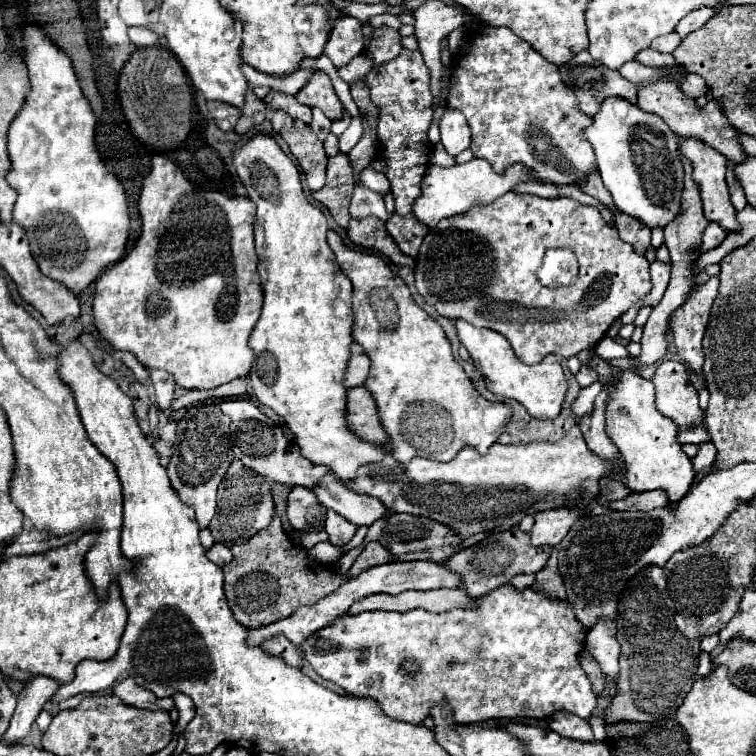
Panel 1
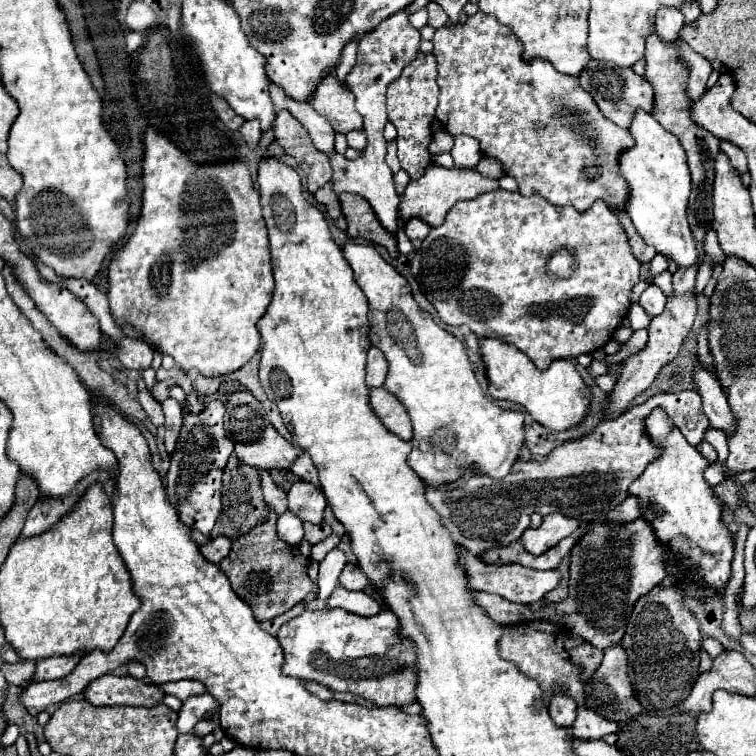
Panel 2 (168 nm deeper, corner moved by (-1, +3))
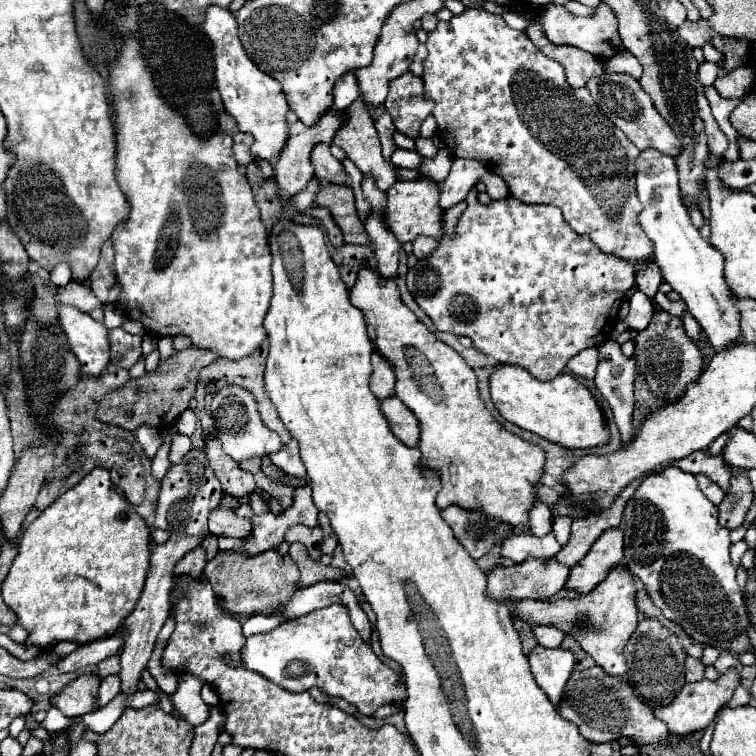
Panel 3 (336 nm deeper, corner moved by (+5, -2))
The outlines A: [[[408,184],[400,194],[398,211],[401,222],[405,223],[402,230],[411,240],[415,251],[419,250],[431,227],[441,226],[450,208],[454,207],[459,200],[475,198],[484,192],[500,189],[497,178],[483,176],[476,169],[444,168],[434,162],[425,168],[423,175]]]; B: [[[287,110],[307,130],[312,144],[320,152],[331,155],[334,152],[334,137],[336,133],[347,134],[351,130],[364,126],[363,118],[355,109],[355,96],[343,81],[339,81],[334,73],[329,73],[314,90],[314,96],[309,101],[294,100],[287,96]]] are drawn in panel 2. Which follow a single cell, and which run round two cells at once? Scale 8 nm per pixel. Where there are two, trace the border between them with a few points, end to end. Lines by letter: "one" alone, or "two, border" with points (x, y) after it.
A: two, border (406, 223), (410, 218), (418, 217), (430, 227)
B: two, border (308, 101), (323, 116), (336, 132)

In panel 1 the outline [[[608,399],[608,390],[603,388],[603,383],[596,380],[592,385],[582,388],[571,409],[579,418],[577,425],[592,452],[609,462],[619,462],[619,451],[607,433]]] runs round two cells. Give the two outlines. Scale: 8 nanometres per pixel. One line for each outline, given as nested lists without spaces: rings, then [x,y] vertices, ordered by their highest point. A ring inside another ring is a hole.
[[[596,380],[592,385],[582,388],[579,397],[573,403],[571,409],[572,412],[577,415],[577,418],[583,417],[583,415],[590,414],[593,410],[594,399],[596,396],[604,390],[603,383]]]
[[[604,389],[594,399],[590,414],[579,418],[580,429],[586,445],[595,453],[609,462],[619,462],[621,456],[614,442],[607,433],[606,411],[609,399],[608,390]]]

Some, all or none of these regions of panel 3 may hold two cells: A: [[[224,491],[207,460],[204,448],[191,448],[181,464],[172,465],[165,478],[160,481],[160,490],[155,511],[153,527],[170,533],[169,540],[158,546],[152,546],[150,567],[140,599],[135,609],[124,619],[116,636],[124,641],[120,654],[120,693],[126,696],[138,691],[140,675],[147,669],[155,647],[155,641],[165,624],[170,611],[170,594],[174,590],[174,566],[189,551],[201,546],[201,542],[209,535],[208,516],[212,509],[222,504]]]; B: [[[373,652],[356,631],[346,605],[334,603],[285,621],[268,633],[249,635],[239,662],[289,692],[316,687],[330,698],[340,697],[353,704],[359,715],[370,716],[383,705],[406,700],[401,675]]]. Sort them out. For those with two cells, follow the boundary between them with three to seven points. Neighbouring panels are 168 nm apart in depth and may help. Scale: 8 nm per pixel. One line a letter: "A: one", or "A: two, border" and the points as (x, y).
A: one
B: one

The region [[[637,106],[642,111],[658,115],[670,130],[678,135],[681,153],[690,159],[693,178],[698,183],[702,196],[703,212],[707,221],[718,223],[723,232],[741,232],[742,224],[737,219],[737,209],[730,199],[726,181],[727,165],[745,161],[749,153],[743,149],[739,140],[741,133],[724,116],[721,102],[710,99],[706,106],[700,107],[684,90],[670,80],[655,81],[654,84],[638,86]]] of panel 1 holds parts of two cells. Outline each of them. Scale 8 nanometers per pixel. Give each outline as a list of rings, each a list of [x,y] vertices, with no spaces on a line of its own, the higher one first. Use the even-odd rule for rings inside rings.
[[[661,80],[655,81],[654,84],[638,86],[637,106],[642,108],[642,111],[662,118],[662,121],[678,135],[678,138],[698,139],[707,147],[717,149],[731,164],[743,163],[749,156],[739,140],[741,133],[724,116],[719,100],[710,99],[706,102],[706,106],[700,107],[696,99],[687,95],[675,82]]]
[[[691,137],[681,138],[679,140],[679,148],[681,153],[687,159],[690,159],[693,166],[693,178],[700,187],[703,212],[707,221],[718,223],[718,226],[722,227],[723,232],[727,234],[741,232],[742,224],[738,222],[737,209],[731,202],[729,187],[726,181],[727,165],[730,163],[728,159],[717,149],[707,147],[702,141]]]

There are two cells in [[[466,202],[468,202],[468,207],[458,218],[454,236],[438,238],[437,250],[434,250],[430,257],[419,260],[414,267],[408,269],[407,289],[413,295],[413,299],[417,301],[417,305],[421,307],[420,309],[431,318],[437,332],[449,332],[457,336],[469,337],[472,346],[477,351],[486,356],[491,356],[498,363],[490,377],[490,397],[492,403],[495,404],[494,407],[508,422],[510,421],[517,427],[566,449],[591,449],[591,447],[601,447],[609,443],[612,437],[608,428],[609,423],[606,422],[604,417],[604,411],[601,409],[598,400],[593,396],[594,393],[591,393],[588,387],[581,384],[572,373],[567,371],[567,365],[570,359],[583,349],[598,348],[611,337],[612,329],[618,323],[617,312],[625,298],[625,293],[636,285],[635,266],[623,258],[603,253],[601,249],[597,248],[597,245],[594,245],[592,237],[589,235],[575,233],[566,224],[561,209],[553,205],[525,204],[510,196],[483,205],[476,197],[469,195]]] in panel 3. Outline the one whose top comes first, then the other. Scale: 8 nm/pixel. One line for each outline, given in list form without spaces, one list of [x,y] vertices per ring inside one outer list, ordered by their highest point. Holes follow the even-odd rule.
[[[469,195],[466,198],[468,207],[462,212],[456,226],[454,236],[438,238],[437,250],[430,257],[419,260],[414,267],[408,269],[406,287],[422,311],[431,318],[437,332],[449,332],[457,336],[464,335],[472,341],[472,346],[480,353],[491,356],[494,361],[502,365],[513,365],[526,369],[533,377],[541,381],[552,381],[560,373],[567,371],[568,362],[577,353],[589,347],[600,347],[611,337],[612,329],[618,323],[619,307],[625,298],[625,293],[636,285],[635,266],[623,258],[605,254],[594,245],[592,237],[586,234],[579,235],[566,224],[561,209],[553,205],[525,204],[515,197],[508,196],[499,201],[493,200],[489,204],[481,204],[476,197]]]
[[[497,364],[490,377],[490,397],[508,422],[566,449],[591,449],[611,441],[611,432],[594,393],[569,371],[552,381],[541,381],[526,369]]]

